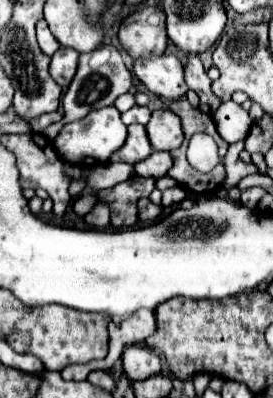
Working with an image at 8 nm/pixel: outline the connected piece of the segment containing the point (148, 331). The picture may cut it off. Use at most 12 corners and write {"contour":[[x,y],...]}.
{"contour":[[135,311],[109,323],[109,355],[97,369],[121,357],[125,345],[143,343],[157,331],[155,311]]}

